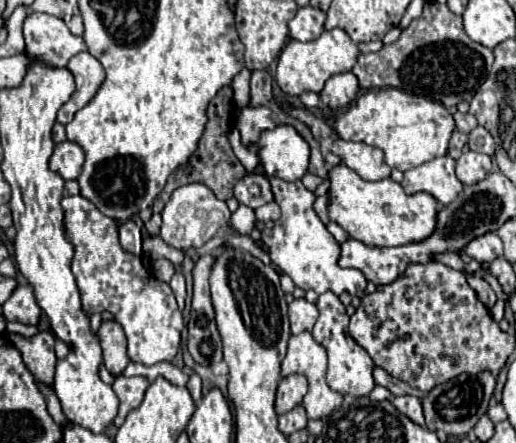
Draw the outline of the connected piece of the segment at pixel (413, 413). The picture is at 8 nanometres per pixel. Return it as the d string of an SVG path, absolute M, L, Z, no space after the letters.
M404 395L404 397L394 397L392 401L396 405L396 409L404 415L408 415L414 423L418 423L420 427L424 425L424 415L422 415L422 403L418 397L412 395Z

